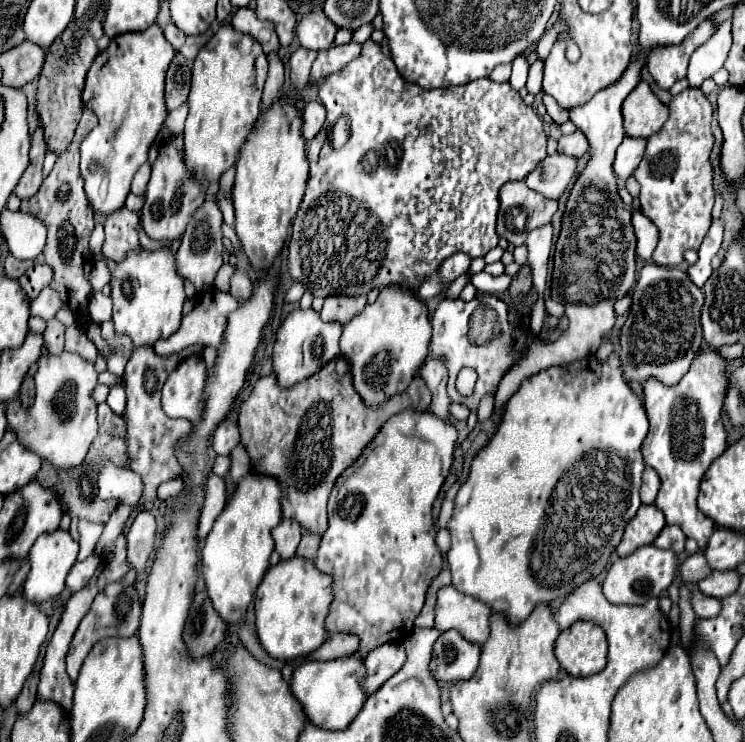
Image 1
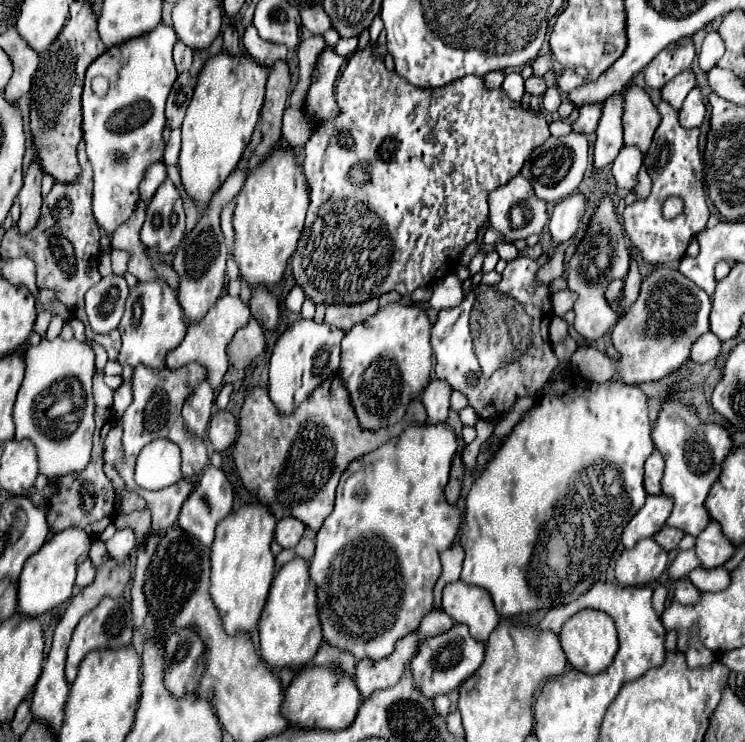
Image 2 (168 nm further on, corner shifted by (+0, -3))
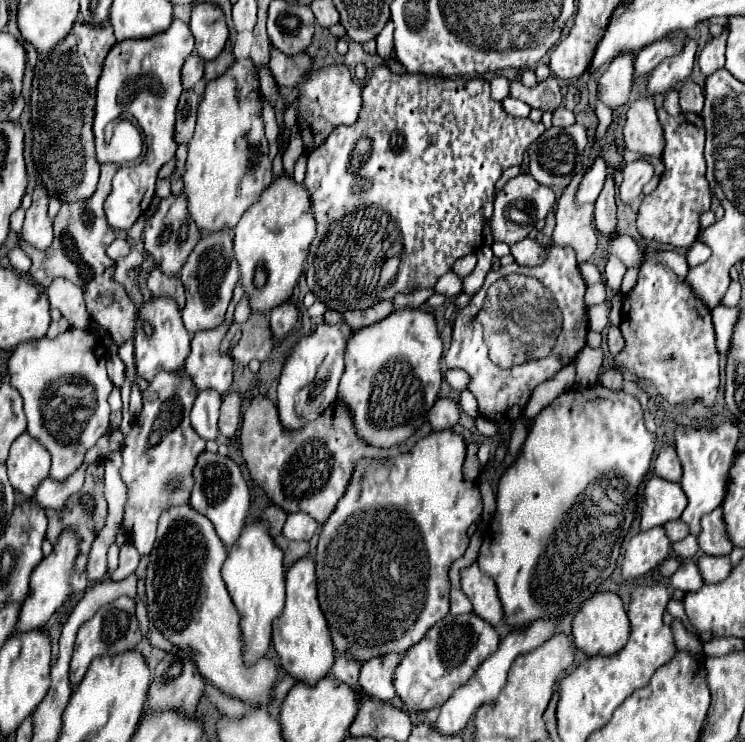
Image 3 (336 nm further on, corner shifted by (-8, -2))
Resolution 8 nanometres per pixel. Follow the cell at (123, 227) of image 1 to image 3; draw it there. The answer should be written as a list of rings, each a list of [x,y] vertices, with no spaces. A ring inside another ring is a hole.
[[[154,268],[150,272],[150,276],[148,276],[148,288],[150,288],[152,296],[156,296],[156,298],[160,298],[160,296],[172,298],[172,300],[176,300],[180,310],[184,308],[186,296],[184,296],[184,286],[182,286],[178,276],[164,276],[164,272]]]

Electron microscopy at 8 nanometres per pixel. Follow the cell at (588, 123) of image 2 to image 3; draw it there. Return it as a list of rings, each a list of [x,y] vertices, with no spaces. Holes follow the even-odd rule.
[[[628,50],[618,54],[602,74],[598,82],[598,94],[608,108],[620,108],[628,102],[634,88],[634,58],[636,54]]]

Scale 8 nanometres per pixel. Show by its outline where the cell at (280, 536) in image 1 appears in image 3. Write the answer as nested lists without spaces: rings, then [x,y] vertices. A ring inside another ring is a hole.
[[[296,512],[296,514],[288,514],[282,534],[288,540],[310,540],[312,534],[316,532],[316,528],[318,528],[318,522],[312,516],[308,516],[304,512]]]

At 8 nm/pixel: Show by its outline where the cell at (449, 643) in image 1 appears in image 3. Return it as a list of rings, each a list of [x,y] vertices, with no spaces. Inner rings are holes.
[[[448,614],[428,634],[414,644],[394,670],[394,688],[402,698],[408,712],[426,712],[444,704],[456,688],[466,684],[478,670],[478,666],[496,652],[500,636],[492,624],[470,614]]]

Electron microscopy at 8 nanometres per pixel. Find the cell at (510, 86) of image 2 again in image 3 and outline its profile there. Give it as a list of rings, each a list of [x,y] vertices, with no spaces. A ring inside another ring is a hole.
[[[506,98],[504,100],[504,110],[510,114],[510,116],[518,116],[518,118],[528,118],[528,114],[530,114],[530,106],[526,104],[526,102],[522,102],[522,100],[514,100],[514,98]],[[506,102],[510,102],[508,106],[506,106]]]

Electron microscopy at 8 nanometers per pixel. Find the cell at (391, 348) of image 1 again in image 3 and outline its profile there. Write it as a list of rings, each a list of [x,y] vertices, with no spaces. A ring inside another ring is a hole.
[[[412,308],[394,310],[388,318],[352,334],[344,352],[346,368],[338,386],[338,400],[350,410],[354,428],[364,442],[380,448],[390,448],[406,442],[424,424],[442,384],[438,358],[442,358],[442,340],[438,336],[436,320],[430,312]]]

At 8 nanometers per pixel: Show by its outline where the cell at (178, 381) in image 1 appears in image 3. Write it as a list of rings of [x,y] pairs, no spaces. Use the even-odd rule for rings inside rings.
[[[204,390],[196,396],[194,408],[190,412],[192,426],[204,440],[214,440],[218,436],[218,410],[222,404],[222,396],[212,390]]]

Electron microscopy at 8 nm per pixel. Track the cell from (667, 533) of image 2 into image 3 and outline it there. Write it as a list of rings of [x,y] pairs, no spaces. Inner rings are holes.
[[[670,520],[668,524],[664,524],[664,528],[666,528],[666,534],[672,542],[682,540],[684,536],[688,536],[688,526],[682,520]]]

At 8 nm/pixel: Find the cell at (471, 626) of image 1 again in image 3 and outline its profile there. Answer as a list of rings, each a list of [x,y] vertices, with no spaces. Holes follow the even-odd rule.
[[[476,562],[470,564],[468,568],[462,568],[460,576],[462,576],[462,590],[472,600],[474,612],[480,618],[488,620],[492,626],[496,626],[502,620],[504,612],[502,612],[502,604],[500,604],[494,580],[482,574]]]

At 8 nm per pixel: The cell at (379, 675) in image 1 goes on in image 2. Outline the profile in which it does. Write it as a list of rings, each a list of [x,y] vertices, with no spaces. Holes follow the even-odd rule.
[[[416,631],[408,637],[400,639],[394,647],[394,651],[380,661],[374,659],[362,659],[356,665],[354,681],[362,693],[362,697],[370,697],[374,691],[388,689],[398,683],[400,673],[404,669],[404,663],[414,655],[416,651]]]

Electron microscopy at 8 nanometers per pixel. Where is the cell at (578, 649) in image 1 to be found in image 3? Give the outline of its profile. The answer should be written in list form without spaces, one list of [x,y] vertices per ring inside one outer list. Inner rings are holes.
[[[596,592],[592,598],[588,598],[572,622],[572,636],[576,642],[576,648],[584,650],[588,656],[610,656],[618,652],[630,636],[630,622],[626,616],[626,608],[622,598],[616,592]]]

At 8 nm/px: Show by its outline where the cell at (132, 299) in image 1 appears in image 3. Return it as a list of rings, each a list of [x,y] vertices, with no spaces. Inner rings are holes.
[[[154,300],[150,304],[144,302],[138,318],[136,318],[136,338],[134,338],[134,346],[136,346],[136,366],[138,366],[138,376],[144,380],[152,380],[158,372],[166,370],[166,372],[178,372],[184,364],[184,360],[190,354],[190,334],[182,324],[182,316],[180,310],[176,308],[174,300]]]

